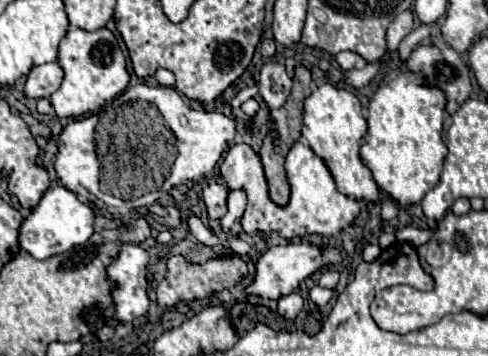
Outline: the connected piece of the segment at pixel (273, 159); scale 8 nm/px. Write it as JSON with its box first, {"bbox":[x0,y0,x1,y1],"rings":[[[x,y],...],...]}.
{"bbox":[260,136,290,206],"rings":[[[270,136],[264,138],[264,144],[260,148],[260,158],[262,158],[266,180],[268,180],[268,186],[270,186],[270,196],[276,204],[284,206],[290,198],[290,184],[288,184],[288,178],[286,178],[286,172],[284,172],[284,166],[282,166],[284,154],[276,152],[274,140]]]}

